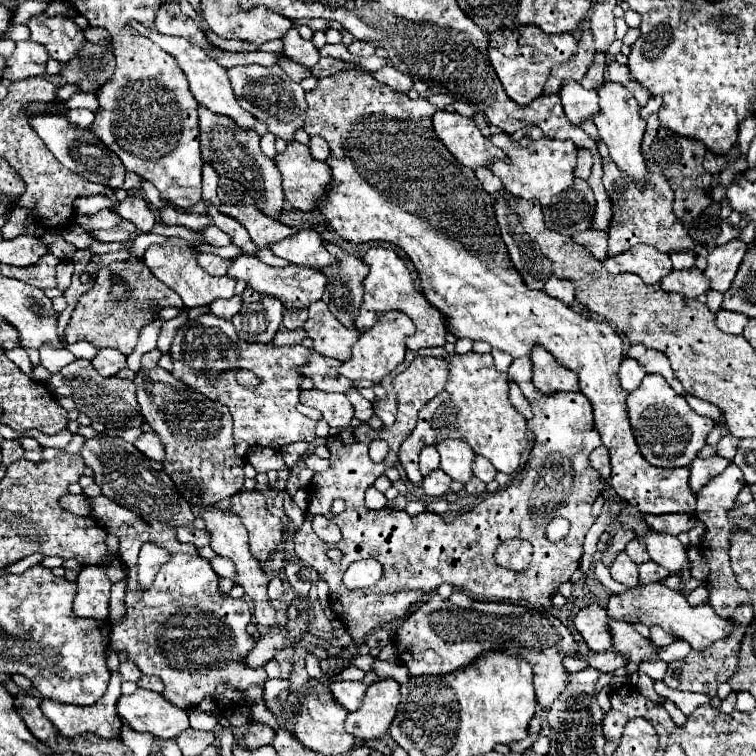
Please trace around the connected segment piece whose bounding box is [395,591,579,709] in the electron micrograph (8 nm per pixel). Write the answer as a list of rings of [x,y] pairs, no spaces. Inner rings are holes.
[[[453,591],[449,599],[441,599],[439,595],[433,595],[427,603],[423,603],[411,617],[403,623],[403,627],[397,629],[397,653],[399,659],[407,665],[409,675],[447,675],[457,669],[465,669],[471,663],[475,663],[481,655],[489,651],[507,651],[511,655],[517,655],[525,659],[533,667],[535,675],[535,695],[541,709],[549,709],[553,701],[567,689],[569,673],[563,667],[563,659],[577,655],[579,647],[573,639],[571,631],[553,615],[549,615],[545,609],[535,607],[523,607],[513,603],[489,603],[489,601],[475,601],[467,597],[461,591]]]

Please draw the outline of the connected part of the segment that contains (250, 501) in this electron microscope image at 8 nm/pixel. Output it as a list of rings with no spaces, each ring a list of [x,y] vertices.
[[[239,491],[231,499],[229,511],[241,517],[249,533],[251,555],[265,563],[281,543],[283,521],[267,511],[265,497],[261,491]]]

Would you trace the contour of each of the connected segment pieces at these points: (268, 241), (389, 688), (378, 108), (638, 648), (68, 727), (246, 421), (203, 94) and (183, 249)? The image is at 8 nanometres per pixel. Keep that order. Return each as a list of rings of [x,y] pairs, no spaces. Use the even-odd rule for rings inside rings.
[[[223,205],[221,211],[225,211],[227,215],[239,219],[245,229],[249,231],[253,243],[257,247],[269,247],[277,241],[283,241],[287,237],[293,237],[297,233],[295,227],[289,227],[289,225],[283,225],[281,221],[275,221],[273,217],[261,213],[255,205]]]
[[[381,679],[369,685],[363,705],[355,713],[349,713],[345,719],[347,733],[361,741],[383,739],[397,713],[399,701],[401,693],[395,681]]]
[[[343,71],[343,73],[337,73],[337,75],[331,75],[331,77],[325,77],[325,79],[319,79],[317,87],[313,91],[307,93],[307,121],[305,121],[305,131],[309,135],[319,135],[323,137],[329,147],[331,147],[331,155],[329,155],[329,161],[327,165],[331,167],[333,171],[333,181],[329,185],[329,191],[327,191],[327,203],[321,207],[323,215],[329,219],[331,227],[347,241],[351,243],[365,243],[365,241],[389,241],[389,243],[395,243],[399,245],[407,255],[409,259],[413,261],[419,277],[421,277],[421,289],[425,293],[425,297],[429,299],[431,305],[435,305],[437,309],[443,311],[443,315],[447,317],[449,321],[449,333],[453,333],[455,337],[465,337],[465,339],[471,339],[471,341],[485,341],[489,343],[491,347],[511,355],[513,359],[519,359],[519,357],[529,357],[531,355],[531,349],[535,345],[541,345],[543,349],[547,349],[555,361],[567,369],[571,369],[577,377],[579,377],[579,385],[581,385],[581,391],[583,395],[591,401],[593,405],[593,417],[595,417],[595,427],[601,435],[601,441],[603,445],[609,449],[611,453],[611,487],[615,489],[615,493],[627,501],[629,505],[633,505],[639,513],[651,513],[651,515],[663,515],[663,513],[673,513],[673,511],[687,511],[687,513],[693,513],[695,511],[695,493],[691,491],[689,487],[689,467],[681,467],[681,469],[661,469],[661,467],[653,467],[649,465],[643,455],[637,451],[637,443],[635,443],[635,437],[633,437],[633,431],[631,431],[631,425],[629,425],[629,419],[627,419],[627,409],[625,409],[625,389],[621,389],[619,385],[619,363],[623,361],[623,341],[619,337],[619,333],[615,331],[615,327],[611,327],[609,323],[601,323],[601,321],[595,321],[595,319],[587,319],[585,315],[581,313],[575,313],[569,305],[557,301],[555,297],[547,295],[543,289],[537,291],[537,289],[529,289],[525,285],[525,281],[521,279],[521,273],[513,267],[511,259],[509,259],[509,253],[507,253],[507,247],[501,239],[501,231],[499,231],[499,225],[497,225],[497,219],[495,219],[495,211],[493,211],[493,201],[489,197],[489,193],[483,189],[483,185],[479,183],[479,179],[475,177],[473,169],[469,167],[463,167],[461,163],[455,161],[455,157],[447,151],[447,147],[439,141],[439,137],[435,135],[433,131],[433,125],[431,125],[431,117],[433,113],[437,111],[435,105],[431,105],[427,99],[419,97],[417,101],[411,101],[407,95],[399,95],[395,91],[391,91],[387,85],[379,83],[377,79],[373,79],[369,73],[355,73],[355,71]]]
[[[611,621],[611,635],[613,635],[613,647],[617,653],[621,653],[625,659],[631,663],[657,663],[661,661],[659,657],[659,647],[651,641],[639,635],[631,623],[627,621]]]
[[[113,673],[107,693],[97,703],[93,703],[89,707],[77,707],[77,705],[65,705],[65,703],[43,699],[41,709],[43,709],[45,717],[59,729],[59,733],[63,737],[77,737],[77,735],[83,735],[83,733],[93,733],[93,735],[99,735],[99,737],[105,737],[105,739],[119,739],[121,721],[119,721],[117,711],[115,711],[119,697],[121,697],[121,675]]]
[[[213,313],[189,319],[177,329],[177,335],[169,351],[173,359],[171,375],[183,381],[187,387],[203,393],[205,397],[227,405],[233,417],[235,453],[247,457],[253,447],[281,449],[295,441],[315,439],[315,421],[301,415],[295,407],[301,393],[301,367],[309,361],[309,349],[303,345],[295,347],[273,347],[271,343],[247,343],[241,341],[231,321],[221,321]],[[239,369],[253,371],[259,377],[257,387],[241,387],[235,381]]]
[[[131,23],[131,25],[133,25],[139,33],[145,33],[145,37],[149,37],[153,43],[157,43],[163,51],[171,53],[171,55],[177,59],[179,67],[183,69],[183,73],[185,73],[187,79],[189,79],[189,89],[191,89],[193,97],[195,97],[203,107],[211,109],[213,113],[227,115],[227,117],[233,119],[233,121],[237,123],[237,127],[243,129],[243,131],[255,131],[257,135],[265,135],[265,133],[267,133],[267,125],[265,125],[263,121],[259,121],[257,117],[253,117],[249,111],[241,109],[239,101],[237,101],[235,95],[233,95],[233,87],[231,87],[231,81],[229,81],[227,69],[221,67],[221,65],[217,65],[213,59],[209,59],[209,55],[205,53],[205,49],[189,43],[189,41],[183,39],[183,37],[171,37],[171,35],[163,35],[163,33],[159,33],[159,31],[149,31],[149,29],[145,29],[141,23]]]
[[[171,237],[165,245],[151,245],[143,255],[145,265],[151,269],[151,273],[163,281],[167,287],[171,287],[185,303],[187,309],[199,307],[199,305],[211,305],[215,299],[231,299],[235,295],[237,281],[231,277],[209,277],[203,273],[203,269],[197,265],[195,257],[189,253],[189,243],[185,239]]]

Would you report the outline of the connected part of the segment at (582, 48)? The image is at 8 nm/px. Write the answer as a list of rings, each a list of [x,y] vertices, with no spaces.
[[[583,31],[583,37],[579,41],[579,51],[577,55],[573,55],[565,65],[557,65],[557,69],[553,69],[553,73],[549,75],[545,87],[543,87],[543,95],[557,95],[563,87],[565,81],[573,79],[573,81],[581,81],[583,75],[587,73],[589,65],[593,63],[593,35],[587,31]]]

